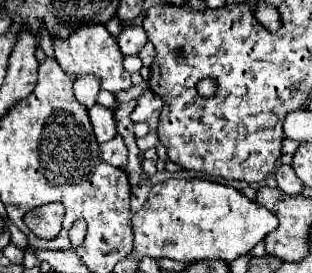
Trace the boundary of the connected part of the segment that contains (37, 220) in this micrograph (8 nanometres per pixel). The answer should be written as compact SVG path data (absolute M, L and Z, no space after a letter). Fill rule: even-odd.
M47 203L27 213L25 225L41 237L57 237L63 223L63 215L65 215L65 207L61 203Z

